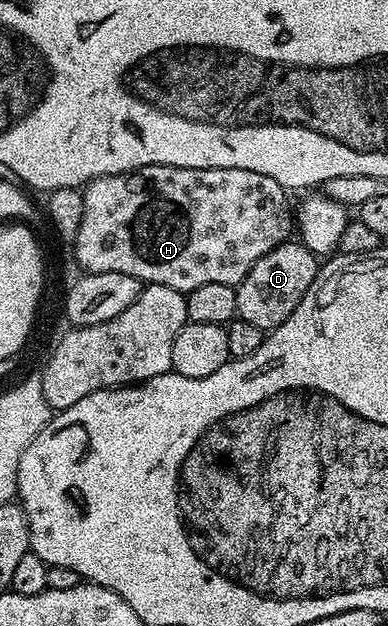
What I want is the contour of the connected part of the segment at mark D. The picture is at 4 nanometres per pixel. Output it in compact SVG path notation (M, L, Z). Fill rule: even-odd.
M288 241L277 245L255 262L253 269L249 269L249 273L235 288L238 318L249 321L249 325L257 325L257 329L265 333L270 333L274 327L281 325L281 321L285 321L285 317L289 317L289 313L293 313L293 309L297 309L301 297L305 297L309 285L313 285L320 266L320 260L301 241Z

